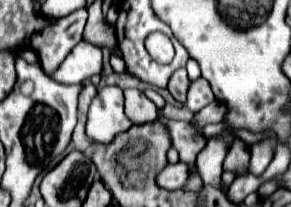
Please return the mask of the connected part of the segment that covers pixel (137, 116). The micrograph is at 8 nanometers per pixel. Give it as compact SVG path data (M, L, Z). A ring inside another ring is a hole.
M125 89L125 115L131 123L145 123L157 119L159 111L139 89Z

